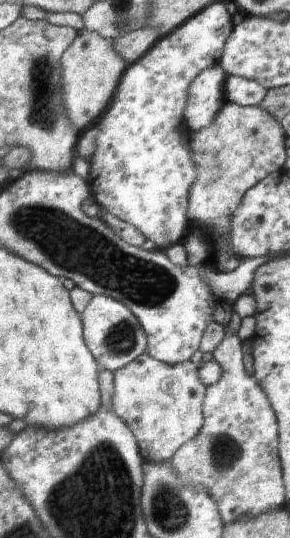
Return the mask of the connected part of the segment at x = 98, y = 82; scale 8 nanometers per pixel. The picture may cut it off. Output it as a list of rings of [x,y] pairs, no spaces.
[[[80,31],[76,46],[64,54],[64,102],[68,102],[68,116],[71,125],[81,133],[100,120],[108,104],[115,96],[115,90],[126,72],[126,60],[116,50],[112,39],[105,39],[97,32]]]

